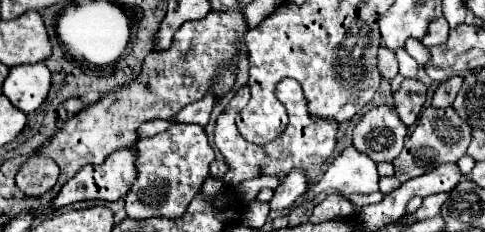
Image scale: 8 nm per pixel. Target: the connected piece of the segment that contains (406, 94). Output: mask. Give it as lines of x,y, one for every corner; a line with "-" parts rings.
403,80
399,92
393,96
395,98
395,110
407,126
415,124
423,104
425,104
425,94
427,94
427,88
423,82

